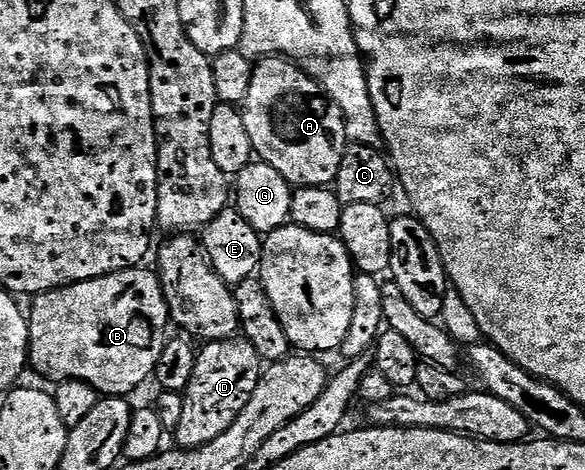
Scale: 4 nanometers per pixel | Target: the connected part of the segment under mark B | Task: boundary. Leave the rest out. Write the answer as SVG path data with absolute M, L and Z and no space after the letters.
M139 265L130 267L127 271L117 271L104 277L96 277L92 281L80 281L67 287L58 287L55 291L45 291L42 295L33 296L34 308L29 308L28 318L30 320L30 358L28 360L31 368L35 367L42 375L47 375L53 381L63 379L79 379L88 385L92 385L103 396L106 397L126 397L134 391L146 378L153 376L158 370L162 354L168 342L166 330L172 327L172 316L170 306L166 303L166 295L162 291L161 278L153 270L145 271L145 266Z

